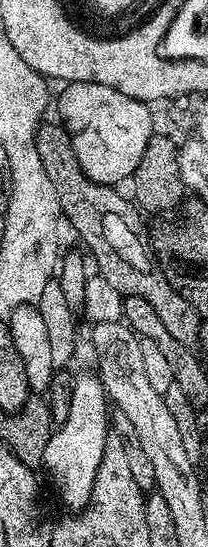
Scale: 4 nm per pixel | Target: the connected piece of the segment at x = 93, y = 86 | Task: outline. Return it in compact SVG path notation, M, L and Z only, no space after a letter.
M70 81L64 86L61 98L56 98L55 109L61 112L60 124L71 135L71 143L75 147L75 155L79 155L79 167L95 183L100 185L120 186L120 181L128 182L139 166L139 161L146 150L148 141L155 134L153 113L146 102L131 99L131 95L123 95L123 91L115 91L115 87L95 83L94 81Z

